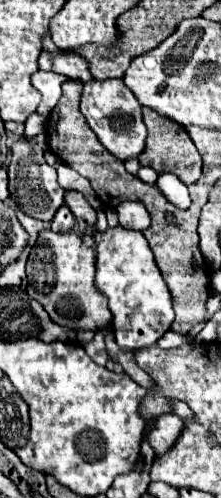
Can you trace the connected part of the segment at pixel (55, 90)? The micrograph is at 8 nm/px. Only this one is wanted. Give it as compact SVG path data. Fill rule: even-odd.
M37 71L33 77L31 77L31 83L33 87L41 93L41 105L37 107L39 115L43 117L49 117L51 111L55 109L59 97L61 97L61 83L67 81L67 77L59 77L57 73L53 71Z

